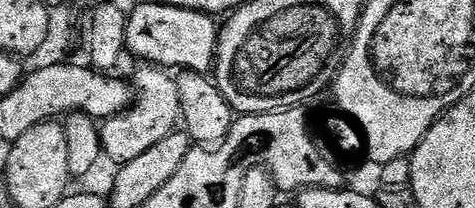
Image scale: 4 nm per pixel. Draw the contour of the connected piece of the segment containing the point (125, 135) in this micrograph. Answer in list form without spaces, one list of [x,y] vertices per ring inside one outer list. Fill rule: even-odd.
[[[139,64],[136,67],[131,105],[112,118],[102,119],[99,126],[103,158],[115,162],[116,167],[129,164],[129,160],[137,160],[137,156],[149,152],[153,144],[158,144],[160,140],[165,140],[165,136],[176,133],[181,122],[181,100],[175,78],[167,75],[170,73],[161,66]]]

